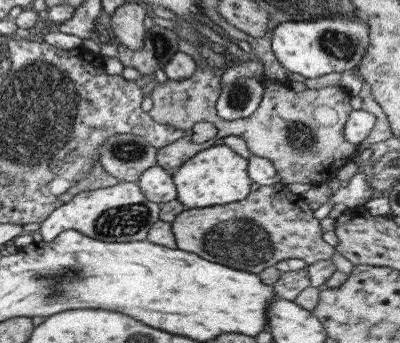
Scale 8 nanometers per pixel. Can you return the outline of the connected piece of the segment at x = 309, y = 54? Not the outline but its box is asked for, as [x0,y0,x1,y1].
[271,17,369,78]

